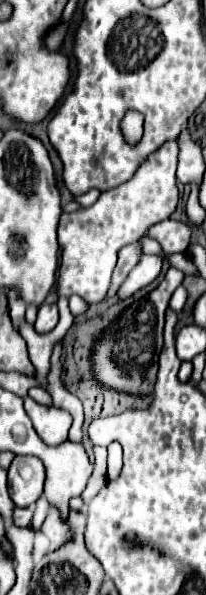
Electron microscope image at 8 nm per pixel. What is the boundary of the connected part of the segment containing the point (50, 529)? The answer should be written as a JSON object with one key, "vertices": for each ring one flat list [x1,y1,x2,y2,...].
{"vertices":[[51,508,47,520,43,522,41,526,41,532,49,538,51,542,51,550,57,550,59,546,63,546,69,538,71,538,71,530,69,530,69,524,63,522,59,518,59,512,55,508]]}

